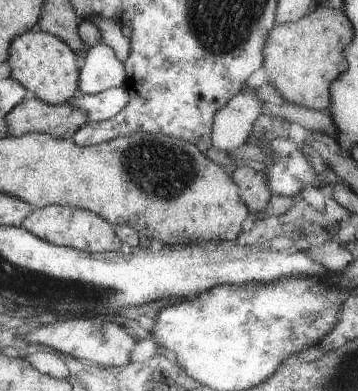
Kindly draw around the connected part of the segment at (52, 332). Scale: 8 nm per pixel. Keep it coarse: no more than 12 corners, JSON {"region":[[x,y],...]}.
{"region":[[79,319],[39,324],[27,343],[101,366],[129,363],[123,327]]}

